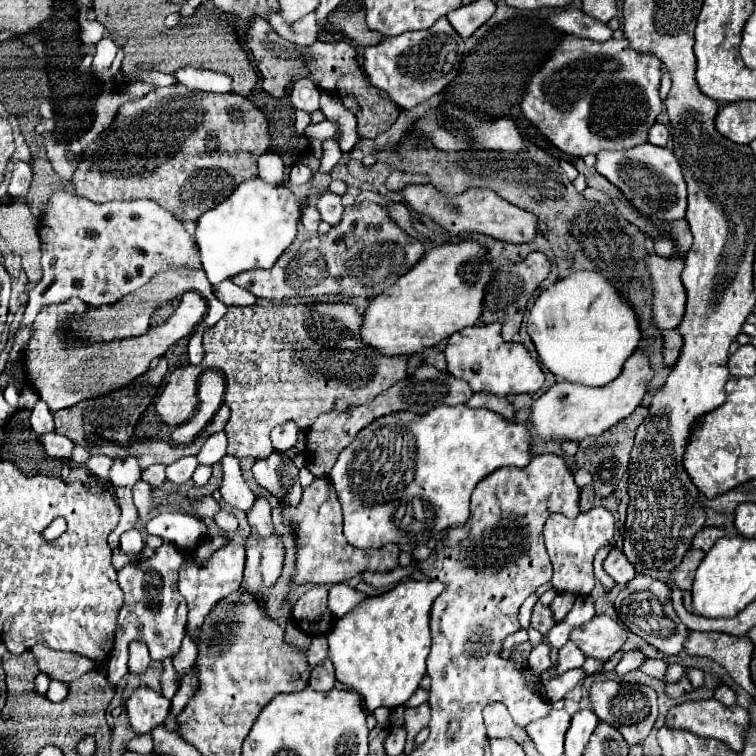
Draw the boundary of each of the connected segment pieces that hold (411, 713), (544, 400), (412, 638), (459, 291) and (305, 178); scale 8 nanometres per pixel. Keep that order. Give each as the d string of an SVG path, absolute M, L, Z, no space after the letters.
M423 702L417 708L407 708L404 712L404 728L407 732L405 744L405 754L414 750L414 739L423 728L429 725L431 718L431 709L429 702Z
M637 350L623 366L619 378L601 388L589 388L583 384L557 382L549 388L541 398L533 402L533 428L539 438L555 438L555 440L583 440L587 436L599 436L623 418L627 418L647 394L647 386L651 384L653 370L647 354Z
M405 580L399 582L393 590L365 598L355 610L347 612L341 620L335 620L335 626L327 632L329 640L329 658L335 664L335 674L341 684L345 684L351 690L357 690L369 712L373 712L379 706L395 708L403 706L419 688L419 680L425 676L425 660L429 656L431 648L431 634L429 634L429 612L435 602L435 598L445 590L443 582L417 582L417 580Z
M473 240L427 250L395 286L369 302L361 328L363 342L391 356L415 354L437 346L441 340L467 326L475 326L483 312L483 294L487 292L491 270L493 266L487 252Z
M298 162L290 168L288 182L291 185L302 185L309 182L311 178L312 171L308 166Z

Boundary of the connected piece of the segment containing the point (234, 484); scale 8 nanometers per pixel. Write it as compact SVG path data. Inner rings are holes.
M225 456L225 460L221 464L223 464L223 486L221 486L223 500L229 506L247 514L247 510L251 510L251 506L255 502L255 494L251 492L251 488L243 480L239 458L237 456Z

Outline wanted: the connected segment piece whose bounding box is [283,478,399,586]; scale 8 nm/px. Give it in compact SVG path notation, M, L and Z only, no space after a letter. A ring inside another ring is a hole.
M315 478L309 488L303 490L303 500L299 506L283 504L283 514L295 528L297 540L297 578L295 586L299 584L339 584L345 582L363 570L387 572L399 566L399 546L383 546L379 550L359 550L347 544L343 536L343 518L341 518L341 504L337 494L327 478Z

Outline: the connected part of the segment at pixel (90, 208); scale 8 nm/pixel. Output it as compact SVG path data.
M55 192L47 204L47 214L39 224L39 240L41 240L41 264L43 278L29 292L29 302L25 308L25 316L21 326L27 326L35 320L41 306L45 304L61 304L71 300L73 296L81 298L89 306L105 306L115 304L123 296L145 286L155 274L189 268L199 270L199 248L195 246L193 236L183 228L183 222L173 214L163 210L153 200L115 200L105 204L93 204L81 196L71 196L67 192Z

